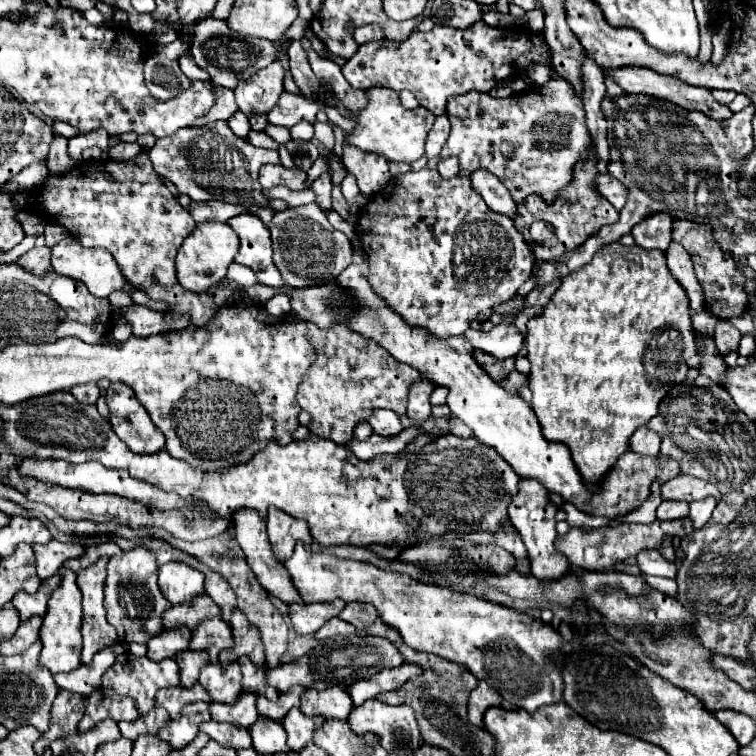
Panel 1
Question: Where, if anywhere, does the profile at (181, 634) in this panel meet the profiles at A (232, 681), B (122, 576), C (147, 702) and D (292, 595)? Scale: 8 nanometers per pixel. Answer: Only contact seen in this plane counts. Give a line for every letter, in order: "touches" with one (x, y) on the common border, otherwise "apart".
A: apart
B: touches (153, 635)
C: touches (158, 660)
D: apart

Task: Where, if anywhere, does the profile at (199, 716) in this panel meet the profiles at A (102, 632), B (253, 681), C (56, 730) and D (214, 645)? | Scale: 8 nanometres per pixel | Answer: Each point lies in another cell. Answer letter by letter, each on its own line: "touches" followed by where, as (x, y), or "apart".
A: apart
B: apart
C: apart
D: apart

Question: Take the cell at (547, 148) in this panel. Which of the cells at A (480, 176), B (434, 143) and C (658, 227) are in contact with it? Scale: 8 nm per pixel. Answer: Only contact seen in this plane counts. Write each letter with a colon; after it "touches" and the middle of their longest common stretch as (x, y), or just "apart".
A: touches (500, 181)
B: touches (448, 134)
C: apart

